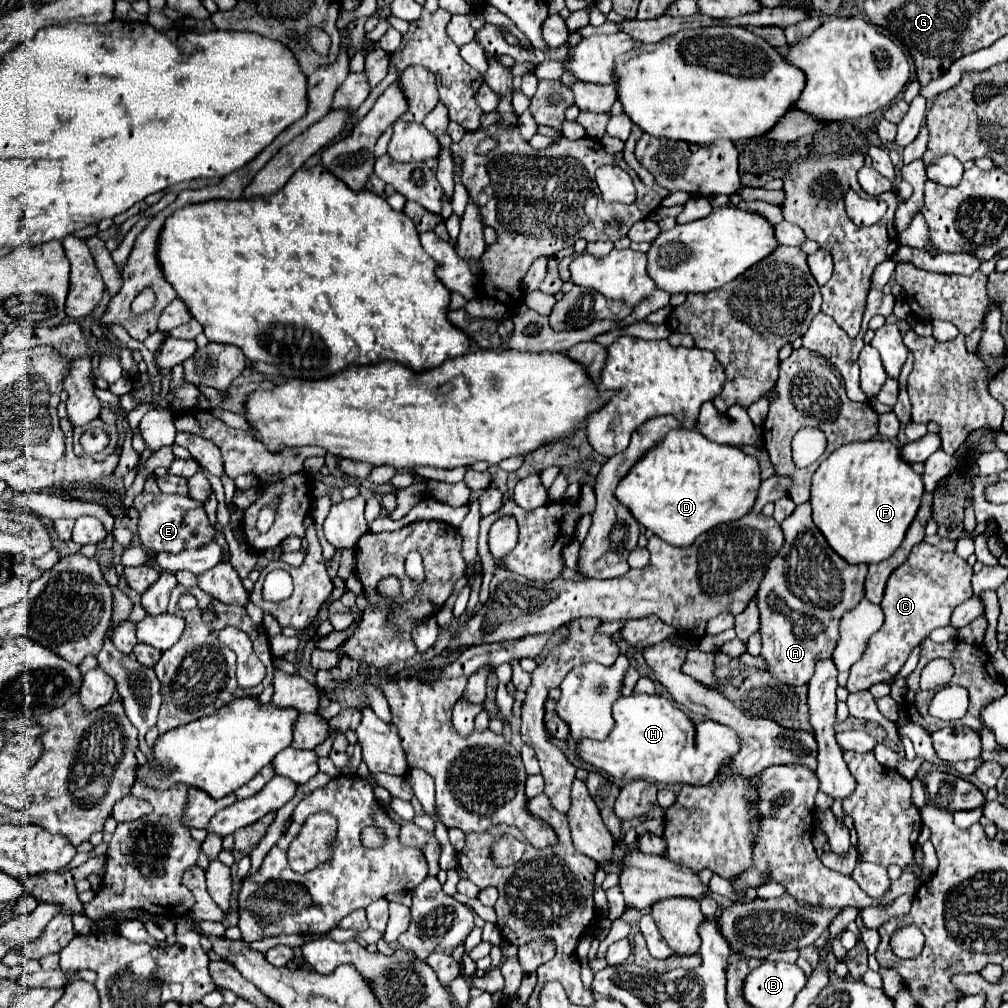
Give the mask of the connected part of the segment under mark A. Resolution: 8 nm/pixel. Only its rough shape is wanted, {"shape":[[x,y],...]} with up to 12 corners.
{"shape":[[808,502],[756,594],[762,656],[808,684],[832,656],[866,564],[842,560]]}

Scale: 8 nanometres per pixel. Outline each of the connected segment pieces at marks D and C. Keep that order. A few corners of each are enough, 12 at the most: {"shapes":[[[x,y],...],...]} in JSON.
{"shapes":[[[672,430],[614,496],[672,546],[746,516],[760,468]],[[926,542],[888,578],[884,624],[846,690],[890,682],[972,596],[972,566]]]}

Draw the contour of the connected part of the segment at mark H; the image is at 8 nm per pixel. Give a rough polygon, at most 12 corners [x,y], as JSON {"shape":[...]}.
{"shape":[[658,694],[616,700],[576,754],[612,778],[710,784],[736,732]]}

